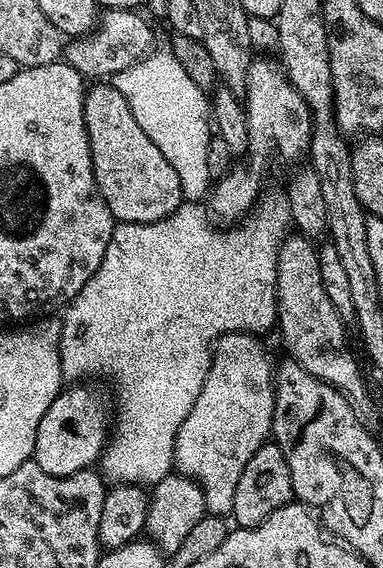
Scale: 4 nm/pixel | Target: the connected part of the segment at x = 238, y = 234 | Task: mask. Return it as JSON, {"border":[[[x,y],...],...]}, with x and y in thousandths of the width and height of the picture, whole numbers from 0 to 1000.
{"border":[[[705,324],[681,336],[676,354],[658,371],[614,398],[598,400],[606,401],[598,408],[572,408],[569,403],[554,401],[556,389],[548,386],[546,375],[512,356],[473,359],[465,370],[454,370],[454,377],[444,377],[413,391],[381,391],[379,394],[305,393],[292,403],[292,417],[277,433],[277,447],[266,454],[256,475],[245,475],[245,482],[225,496],[225,504],[214,504],[214,511],[204,511],[204,518],[191,525],[188,533],[164,544],[157,574],[157,650],[167,660],[167,669],[219,673],[227,671],[219,669],[227,662],[251,662],[264,655],[266,660],[285,662],[303,674],[298,752],[290,755],[282,780],[272,785],[272,799],[256,812],[269,836],[285,847],[300,849],[305,854],[394,856],[444,836],[454,824],[454,785],[465,771],[465,757],[475,750],[475,743],[486,743],[486,729],[496,729],[496,715],[507,715],[507,708],[517,708],[517,694],[527,694],[527,673],[538,673],[538,658],[548,651],[559,602],[595,585],[689,588],[689,583],[708,570],[713,576],[723,569],[721,477],[726,475],[726,440],[762,394],[762,379],[757,377],[749,336],[734,326],[728,331],[721,324]]]}

